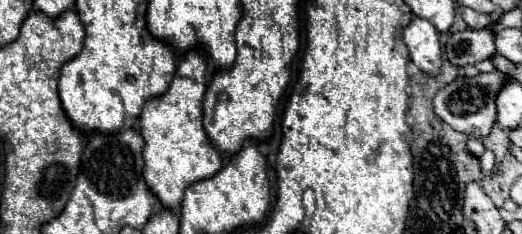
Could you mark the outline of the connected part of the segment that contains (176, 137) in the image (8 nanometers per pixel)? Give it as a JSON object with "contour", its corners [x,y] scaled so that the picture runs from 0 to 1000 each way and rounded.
{"contour":[[[360,218],[341,269],[326,380],[310,415],[287,423],[268,491],[268,577],[276,594],[272,748],[284,816],[303,842],[310,893],[345,893],[356,799],[410,756],[429,705],[421,654],[402,620],[387,543],[387,415],[398,355],[395,269],[398,252],[387,218]]]}

